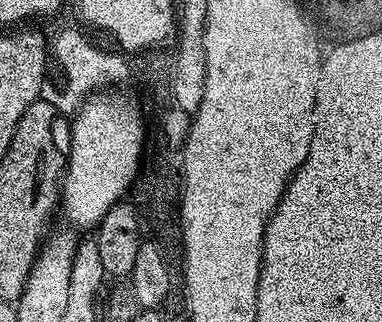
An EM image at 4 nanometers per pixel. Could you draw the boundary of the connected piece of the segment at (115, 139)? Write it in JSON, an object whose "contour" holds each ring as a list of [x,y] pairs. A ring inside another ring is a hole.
{"contour":[[[102,92],[83,101],[72,119],[74,123],[70,126],[70,155],[66,158],[66,174],[64,170],[64,181],[61,183],[62,210],[72,225],[86,230],[89,226],[97,227],[105,214],[121,203],[133,187],[138,163],[138,122],[133,101],[113,98],[110,92]]]}

